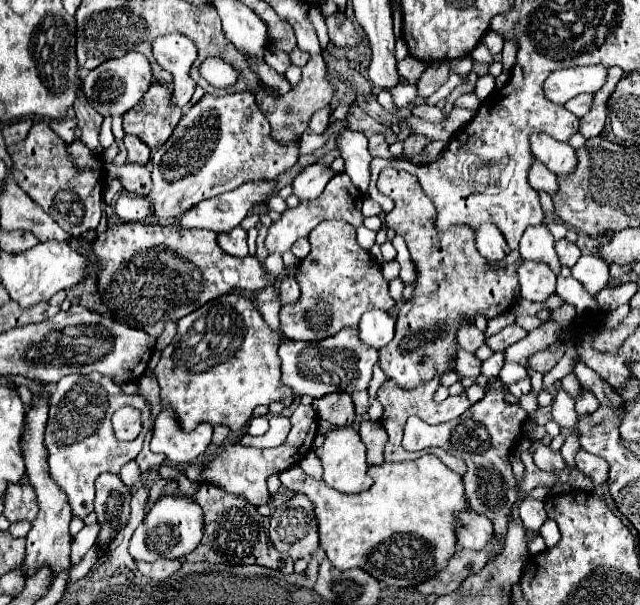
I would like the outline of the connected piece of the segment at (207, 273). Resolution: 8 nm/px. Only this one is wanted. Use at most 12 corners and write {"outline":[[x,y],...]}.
{"outline":[[117,223],[91,245],[113,319],[159,337],[267,285],[205,229]]}

